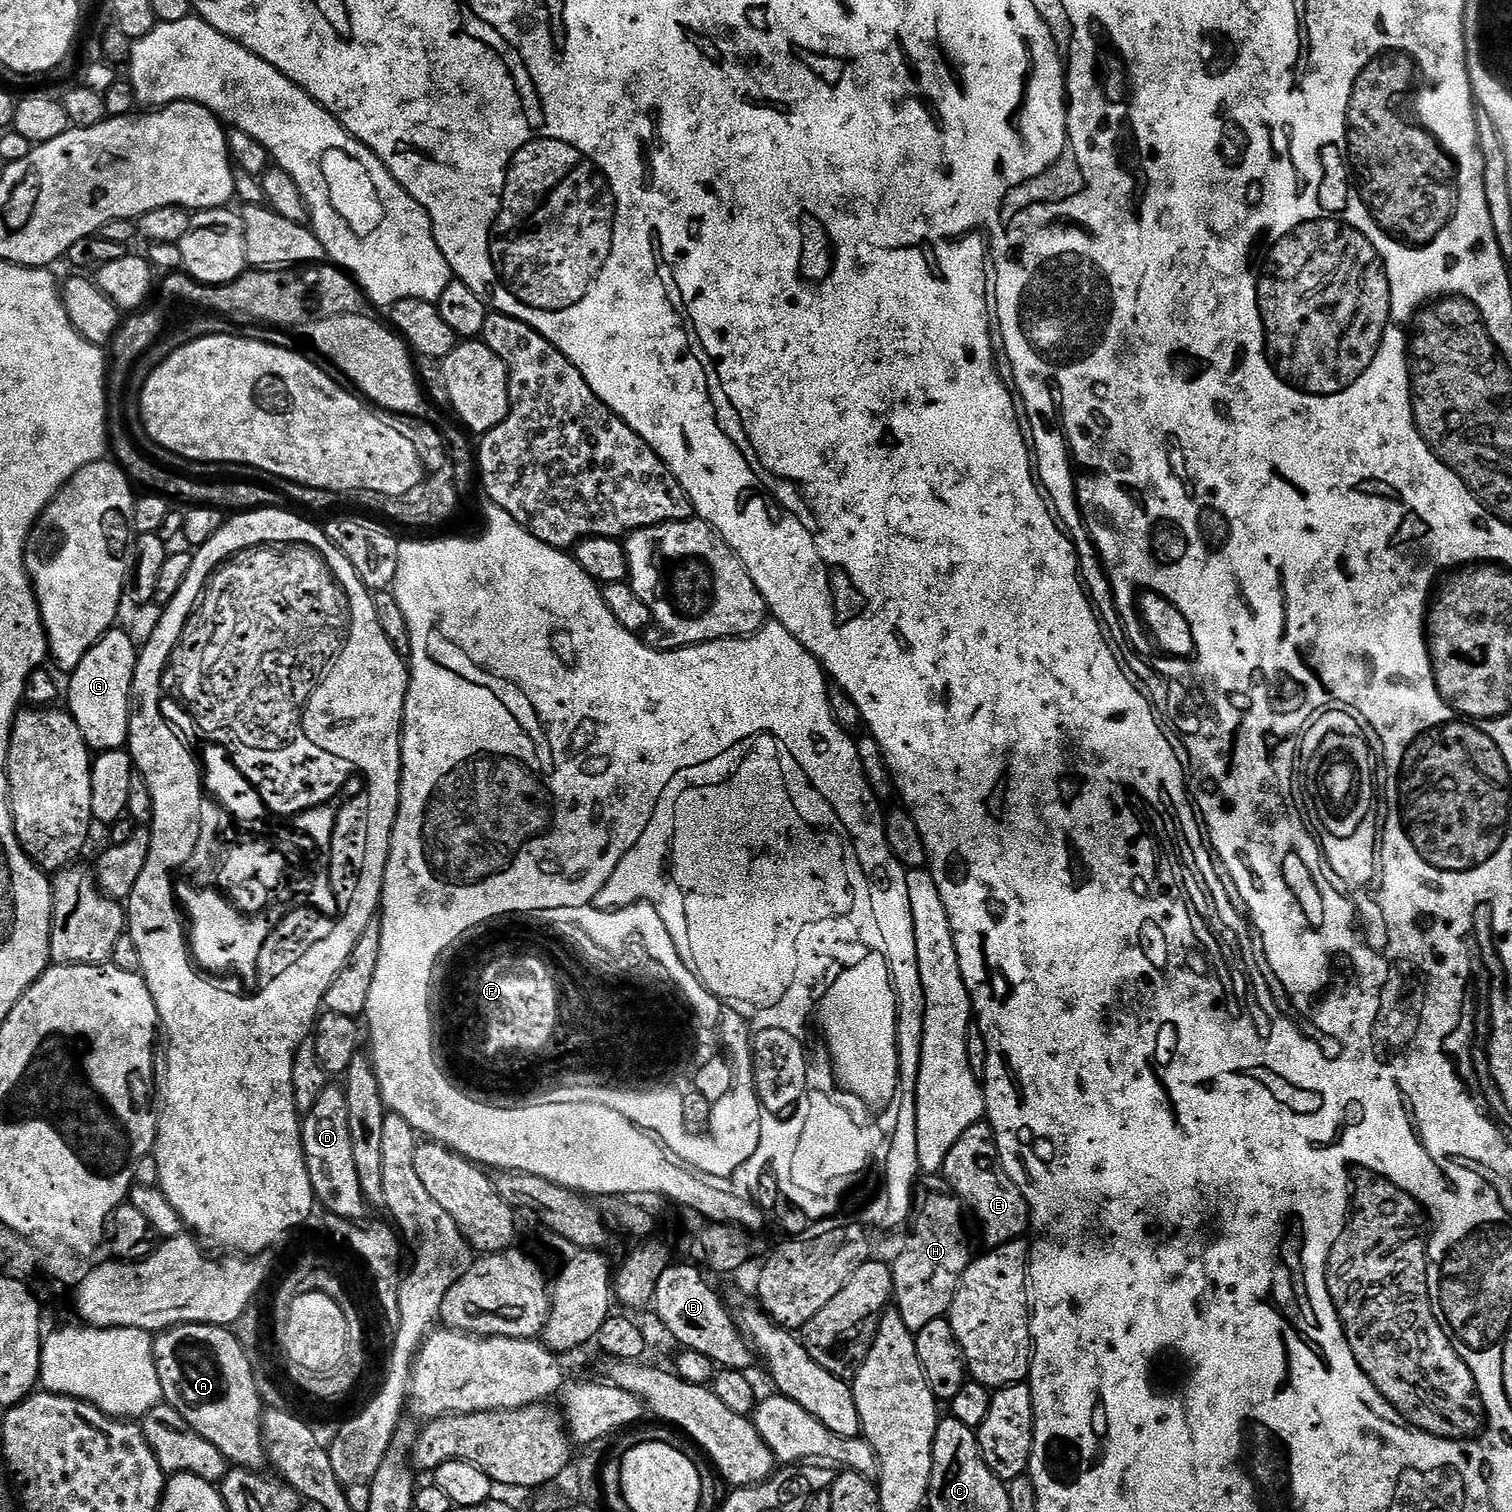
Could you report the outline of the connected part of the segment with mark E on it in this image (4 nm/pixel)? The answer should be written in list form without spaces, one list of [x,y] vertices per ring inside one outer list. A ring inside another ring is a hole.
[[[981,1122],[970,1126],[970,1130],[966,1130],[966,1134],[954,1142],[950,1154],[946,1154],[942,1176],[948,1179],[947,1187],[959,1196],[971,1223],[972,1220],[976,1223],[976,1232],[985,1249],[1019,1240],[1029,1231],[1028,1203],[1023,1190],[1013,1182],[1002,1166],[991,1124]]]

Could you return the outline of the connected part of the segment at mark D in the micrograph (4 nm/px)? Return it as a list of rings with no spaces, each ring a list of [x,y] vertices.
[[[328,1084],[313,1108],[305,1113],[301,1123],[301,1140],[313,1197],[317,1203],[322,1203],[326,1212],[333,1216],[361,1221],[368,1206],[361,1190],[358,1170],[355,1169],[354,1154],[351,1153],[347,1103],[339,1085]]]

